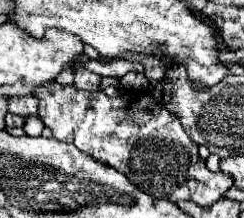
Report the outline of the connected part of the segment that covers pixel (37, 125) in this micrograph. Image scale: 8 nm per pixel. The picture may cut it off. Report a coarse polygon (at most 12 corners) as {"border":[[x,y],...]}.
{"border":[[26,117],[24,133],[38,137],[44,125],[38,117]]}

